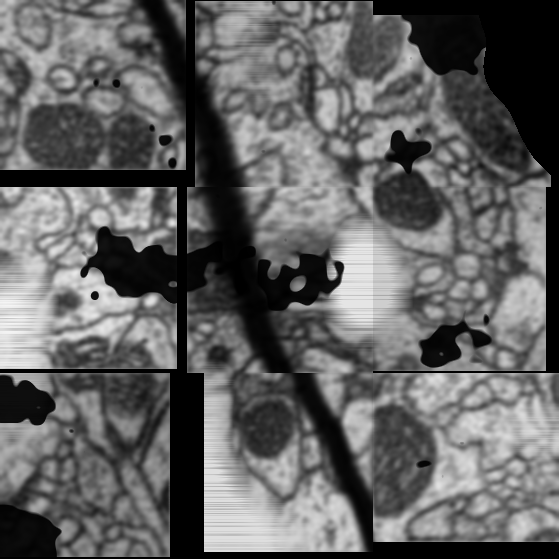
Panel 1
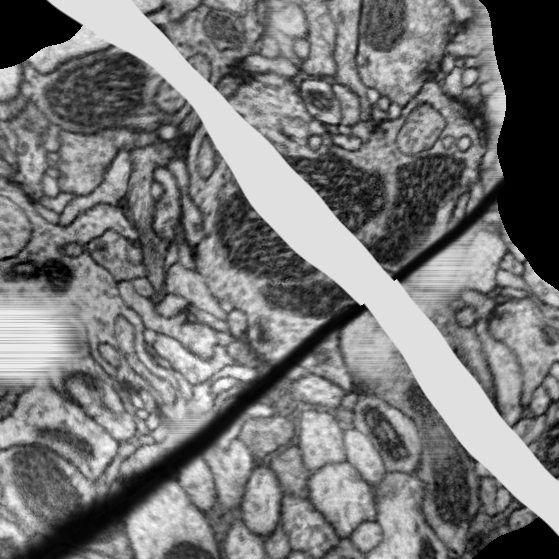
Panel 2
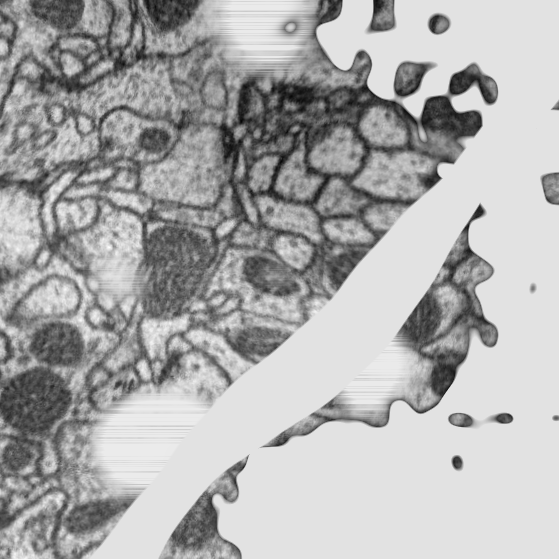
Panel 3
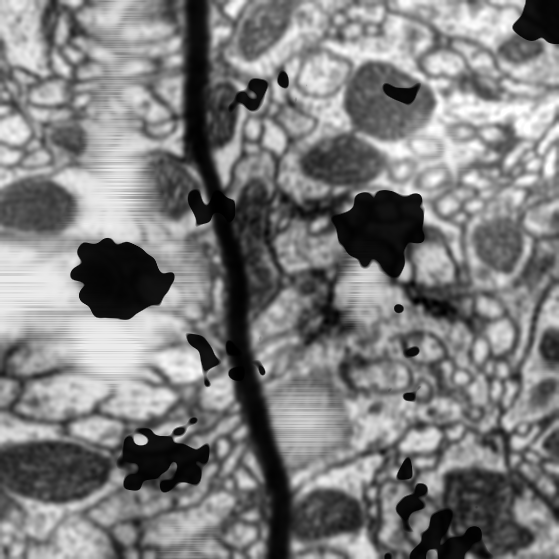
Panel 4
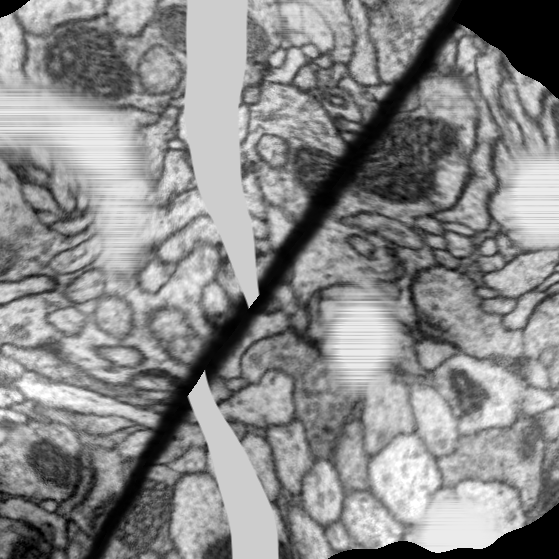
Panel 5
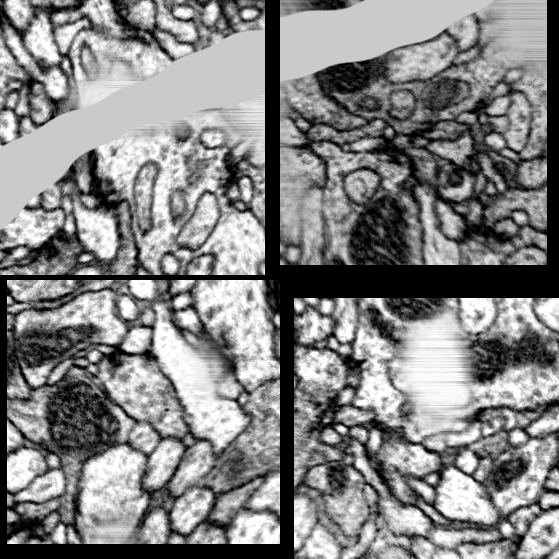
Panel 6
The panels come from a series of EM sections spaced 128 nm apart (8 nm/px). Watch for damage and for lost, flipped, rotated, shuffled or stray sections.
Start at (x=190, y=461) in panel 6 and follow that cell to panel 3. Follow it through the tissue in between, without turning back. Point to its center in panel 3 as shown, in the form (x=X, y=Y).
(x=283, y=216)

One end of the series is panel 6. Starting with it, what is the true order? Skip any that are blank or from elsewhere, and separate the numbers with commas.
6, 5, 2, 4, 1, 3

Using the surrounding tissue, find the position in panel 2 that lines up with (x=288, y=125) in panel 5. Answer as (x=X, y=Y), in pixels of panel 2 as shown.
(x=271, y=131)

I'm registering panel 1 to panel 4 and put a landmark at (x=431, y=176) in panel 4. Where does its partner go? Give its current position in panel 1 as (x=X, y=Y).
(x=129, y=85)

